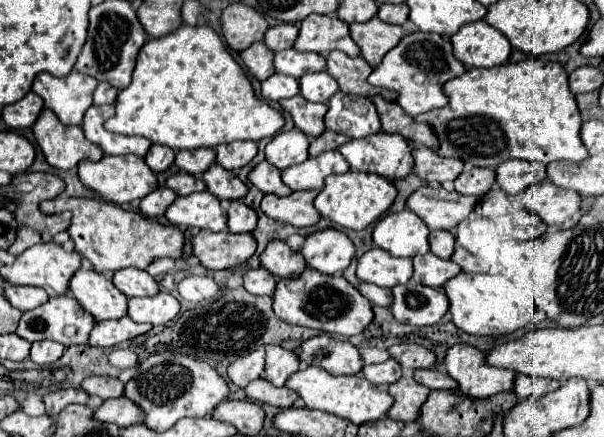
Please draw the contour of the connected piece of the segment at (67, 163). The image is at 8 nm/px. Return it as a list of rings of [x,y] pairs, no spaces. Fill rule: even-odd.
[[[43,109],[31,129],[47,163],[55,169],[73,169],[83,159],[99,161],[103,157],[103,151],[87,141],[81,127],[63,125],[51,109]]]

